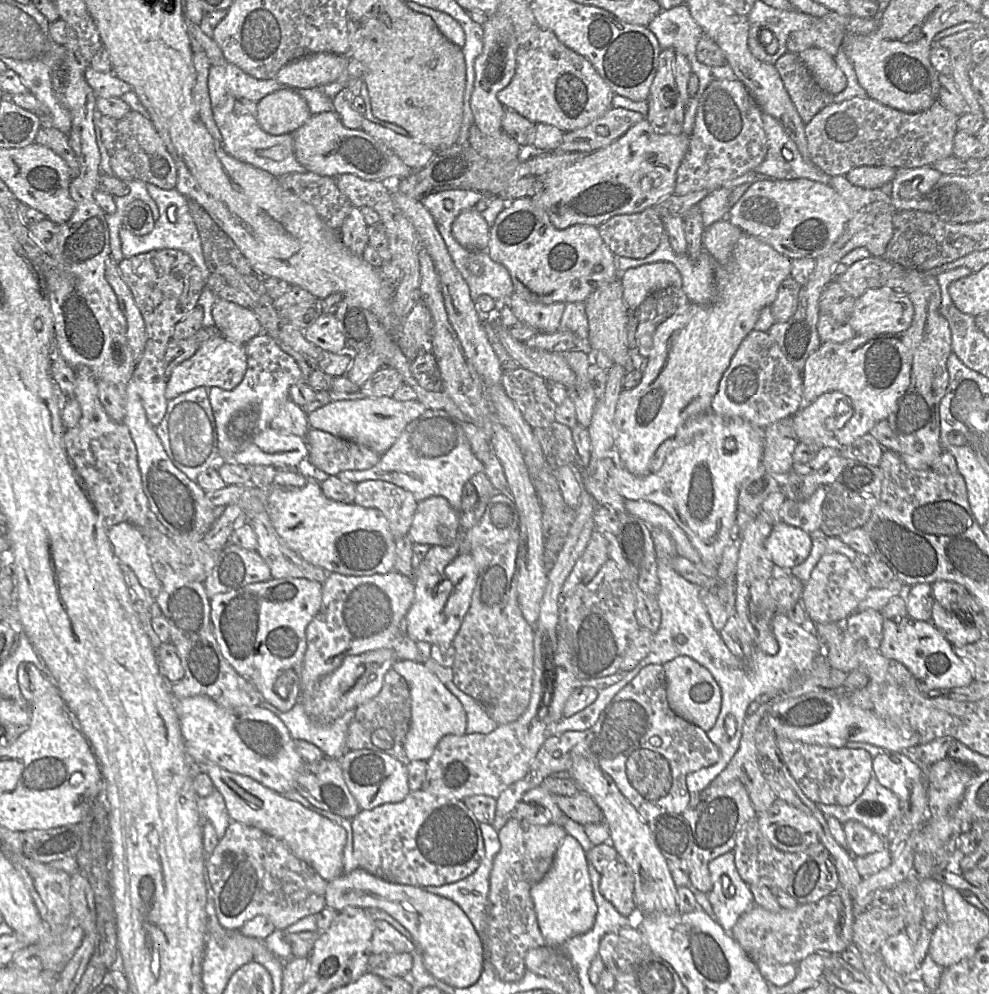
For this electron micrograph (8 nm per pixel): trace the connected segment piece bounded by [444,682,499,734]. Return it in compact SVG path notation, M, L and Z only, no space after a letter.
M447 682L444 685L460 701L465 710L467 716L466 734L488 734L499 726L479 702L461 691L453 682Z

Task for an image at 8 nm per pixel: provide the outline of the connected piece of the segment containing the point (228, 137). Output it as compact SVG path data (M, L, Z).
M230 62L211 65L207 84L214 122L221 134L223 149L227 154L256 168L263 169L275 177L307 171L295 157L293 133L268 134L260 127L255 116L234 112L236 100L248 99L258 103L266 95L284 87L282 84L275 78L266 80L254 78Z

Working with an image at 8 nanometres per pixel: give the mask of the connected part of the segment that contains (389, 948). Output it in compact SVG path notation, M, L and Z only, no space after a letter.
M383 919L375 920L372 934L372 953L413 953L415 942L408 940Z

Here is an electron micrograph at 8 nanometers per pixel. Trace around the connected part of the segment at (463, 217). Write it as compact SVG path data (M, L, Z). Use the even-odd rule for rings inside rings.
M474 208L460 212L452 224L454 239L470 252L486 251L490 226Z

